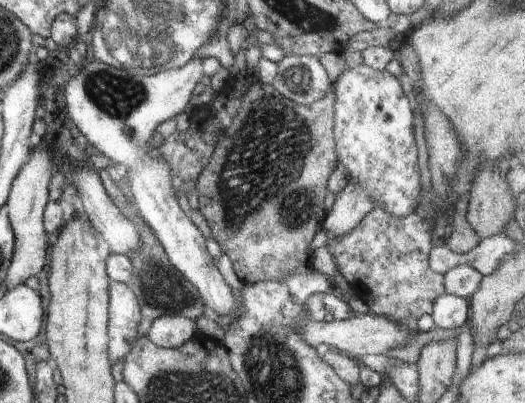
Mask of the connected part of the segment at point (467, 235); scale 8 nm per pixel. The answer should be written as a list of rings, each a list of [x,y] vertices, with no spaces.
[[[468,195],[462,197],[454,206],[454,229],[446,244],[457,253],[464,254],[466,251],[478,246],[481,238],[469,225],[467,219]]]

